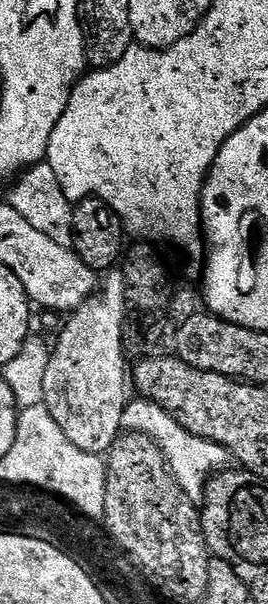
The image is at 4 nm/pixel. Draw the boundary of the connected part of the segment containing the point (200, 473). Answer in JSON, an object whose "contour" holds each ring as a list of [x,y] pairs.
{"contour":[[[132,399],[123,415],[123,427],[127,432],[145,434],[160,448],[165,454],[171,473],[175,475],[175,481],[185,490],[185,494],[190,500],[202,501],[203,492],[210,484],[211,477],[228,467],[227,449],[221,447],[220,444],[209,442],[205,438],[197,438],[193,434],[189,434],[189,430],[182,428],[160,404],[155,404],[152,400]]]}

